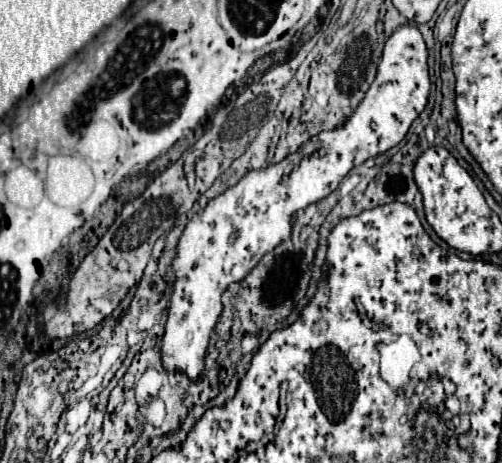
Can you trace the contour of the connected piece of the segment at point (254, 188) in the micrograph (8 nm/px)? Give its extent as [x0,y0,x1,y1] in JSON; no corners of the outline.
[161,25,430,383]

